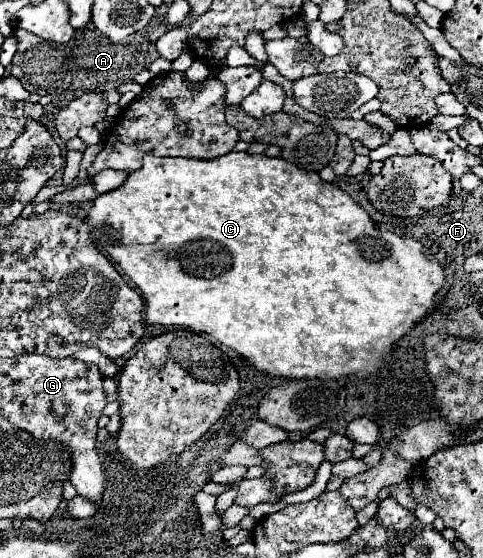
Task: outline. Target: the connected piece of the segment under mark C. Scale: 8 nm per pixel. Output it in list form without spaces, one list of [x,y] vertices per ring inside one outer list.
[[[145,153],[143,157],[143,167],[137,169],[137,171],[131,171],[125,179],[125,183],[109,193],[103,193],[99,195],[97,199],[93,199],[93,205],[87,213],[87,221],[89,225],[93,227],[93,233],[95,233],[95,241],[99,243],[99,247],[125,271],[125,275],[129,275],[129,279],[141,289],[141,295],[145,299],[145,321],[147,323],[157,323],[157,325],[175,325],[175,327],[185,327],[185,329],[191,329],[195,333],[209,333],[211,337],[215,337],[219,343],[223,343],[225,347],[237,351],[241,357],[245,357],[247,361],[251,361],[259,371],[267,373],[267,375],[281,375],[281,377],[293,377],[293,379],[337,379],[341,375],[353,375],[353,373],[361,373],[361,375],[371,375],[379,369],[381,361],[387,357],[387,353],[391,351],[391,347],[405,335],[405,331],[425,315],[425,311],[431,307],[433,299],[435,299],[435,293],[441,289],[443,285],[443,279],[445,279],[445,273],[443,269],[439,267],[437,259],[433,257],[433,253],[429,253],[423,243],[411,239],[409,235],[397,235],[393,231],[381,231],[375,223],[371,223],[371,217],[367,215],[367,211],[357,205],[343,189],[339,189],[337,185],[333,183],[327,183],[323,181],[317,173],[307,173],[299,167],[295,167],[293,163],[281,159],[281,157],[267,157],[267,155],[251,155],[251,153],[227,153],[225,157],[217,157],[217,159],[183,159],[183,157],[155,157],[153,153]]]

